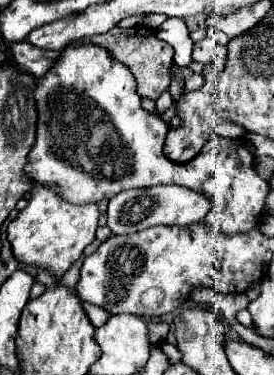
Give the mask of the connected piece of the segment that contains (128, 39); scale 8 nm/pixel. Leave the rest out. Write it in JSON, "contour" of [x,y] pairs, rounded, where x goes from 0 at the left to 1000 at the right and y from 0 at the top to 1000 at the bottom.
{"contour":[[[416,69],[409,80],[394,80],[387,91],[358,91],[350,101],[314,101],[314,107],[277,107],[277,112],[255,112],[248,123],[285,123],[285,117],[365,117],[372,107],[372,128],[387,128],[423,160],[438,160],[445,171],[460,171],[496,219],[504,219],[504,251],[526,261],[555,261],[569,267],[599,240],[613,240],[620,229],[620,203],[613,203],[613,187],[628,176],[628,123],[591,112],[562,80],[533,75],[533,69],[489,69],[489,75],[438,75],[438,69]]]}

